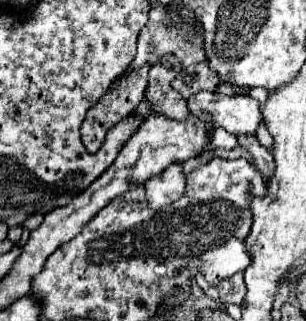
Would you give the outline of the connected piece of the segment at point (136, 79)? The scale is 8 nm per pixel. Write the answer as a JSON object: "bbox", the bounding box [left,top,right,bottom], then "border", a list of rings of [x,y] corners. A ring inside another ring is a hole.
{"bbox":[81,63,151,153],"border":[[[147,63],[147,67],[139,67],[139,71],[131,71],[131,75],[123,79],[123,83],[119,83],[117,79],[109,87],[109,91],[87,111],[81,125],[81,139],[89,153],[95,153],[101,147],[107,131],[115,123],[137,109],[147,87],[149,69],[151,63]]]}

